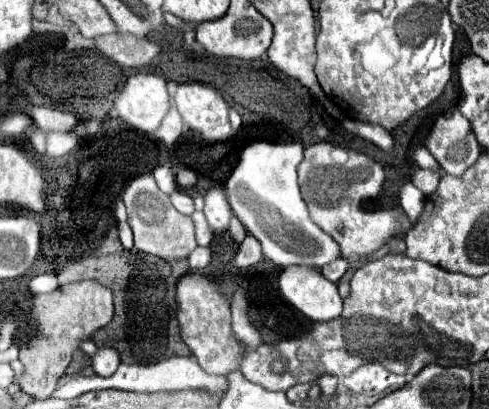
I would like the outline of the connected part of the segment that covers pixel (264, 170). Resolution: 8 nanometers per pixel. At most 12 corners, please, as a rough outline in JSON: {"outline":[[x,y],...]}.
{"outline":[[253,142],[225,190],[279,268],[341,248],[297,184],[303,146]]}

